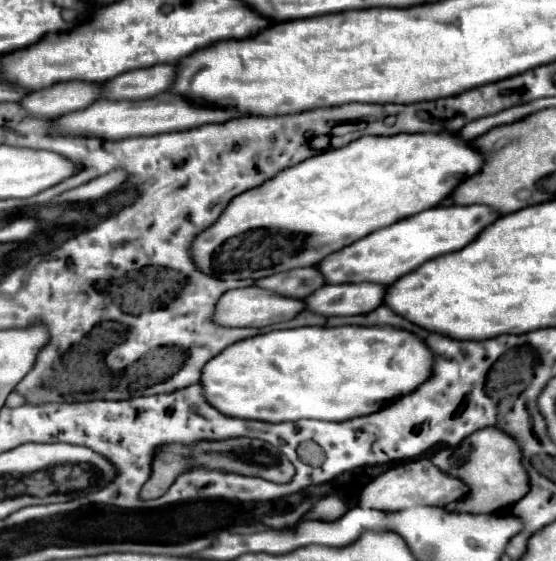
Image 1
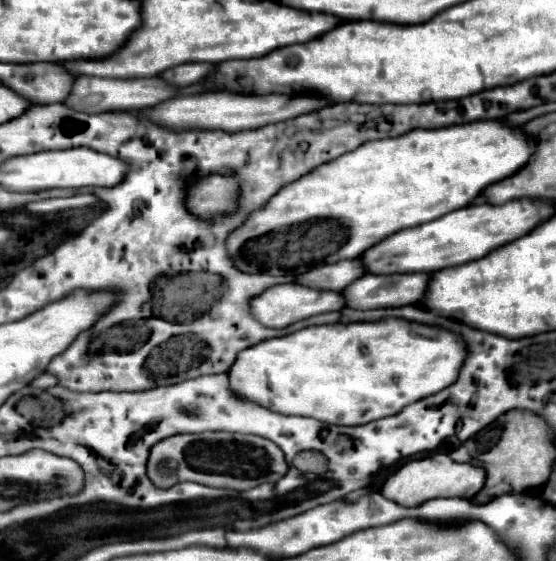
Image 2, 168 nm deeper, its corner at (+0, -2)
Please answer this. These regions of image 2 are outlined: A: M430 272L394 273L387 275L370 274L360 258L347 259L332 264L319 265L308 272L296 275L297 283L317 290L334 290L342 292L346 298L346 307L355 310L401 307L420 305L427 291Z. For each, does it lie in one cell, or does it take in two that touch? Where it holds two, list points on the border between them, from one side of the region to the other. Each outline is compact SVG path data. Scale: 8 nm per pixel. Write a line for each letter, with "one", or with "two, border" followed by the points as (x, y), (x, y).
A: two, border (368, 273), (358, 277), (341, 291)

